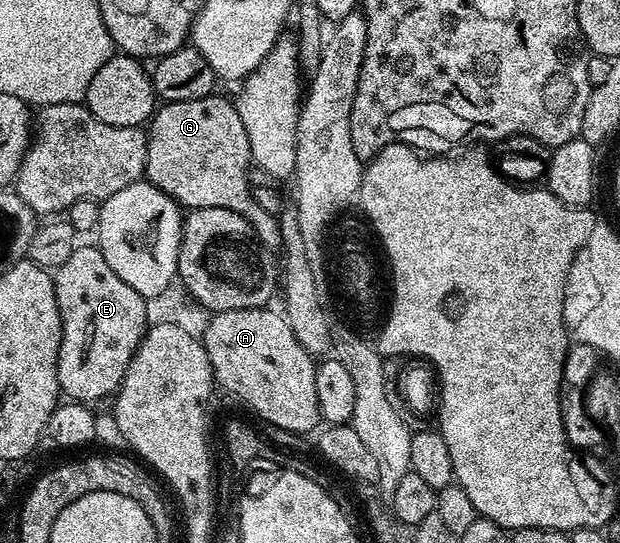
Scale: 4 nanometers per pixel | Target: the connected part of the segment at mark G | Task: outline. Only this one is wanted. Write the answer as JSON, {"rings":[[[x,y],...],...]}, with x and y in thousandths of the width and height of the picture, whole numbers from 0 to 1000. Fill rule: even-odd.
{"rings":[[[350,179],[268,188],[252,197],[237,232],[244,252],[232,326],[294,381],[376,387],[402,407],[403,425],[431,459],[452,462],[453,411],[448,396],[418,383],[402,352],[402,328],[395,322],[405,308],[402,260],[381,193],[371,182],[368,188]]]}

